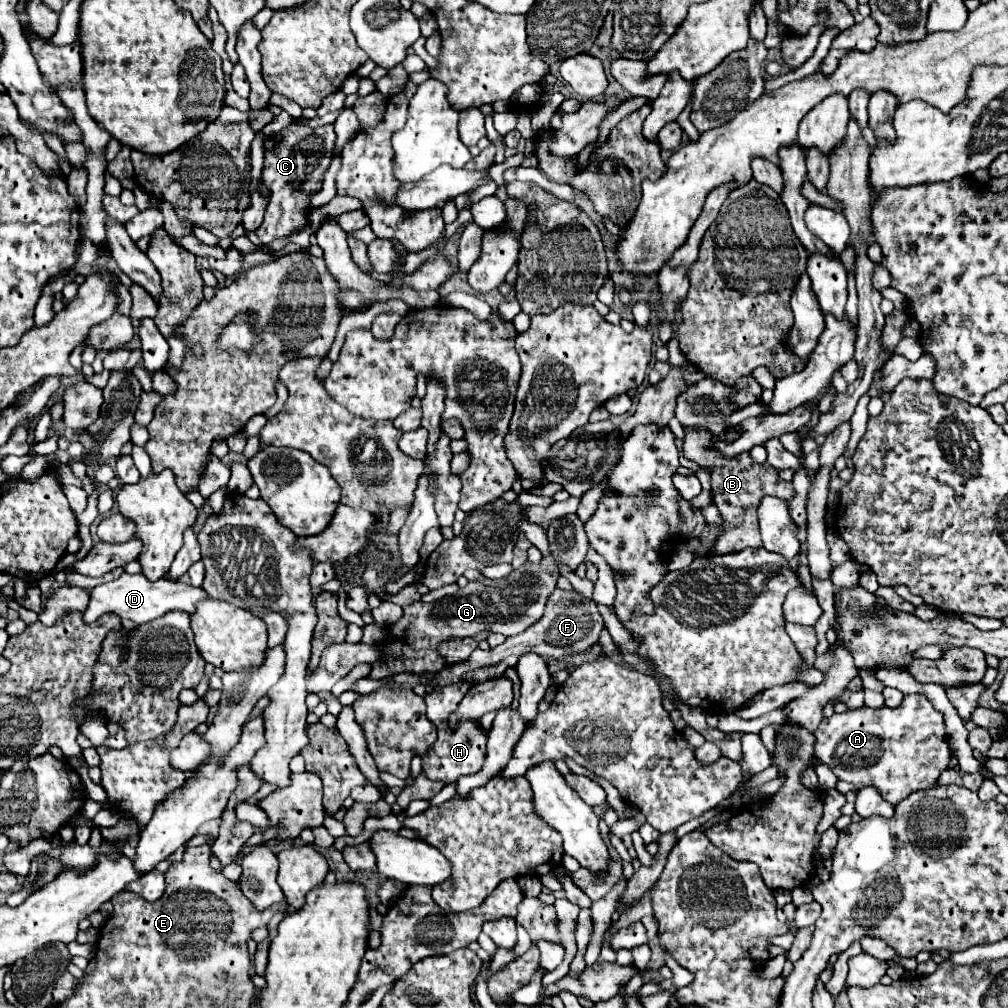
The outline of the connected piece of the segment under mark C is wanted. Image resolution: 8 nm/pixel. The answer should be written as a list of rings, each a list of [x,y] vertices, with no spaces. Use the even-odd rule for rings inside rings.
[[[289,124],[285,130],[273,134],[265,140],[265,184],[271,190],[271,200],[265,212],[263,224],[257,228],[259,240],[269,246],[277,238],[293,234],[301,224],[305,224],[305,212],[311,196],[323,186],[323,174],[331,166],[335,152],[335,132],[333,124],[311,128],[303,124]]]

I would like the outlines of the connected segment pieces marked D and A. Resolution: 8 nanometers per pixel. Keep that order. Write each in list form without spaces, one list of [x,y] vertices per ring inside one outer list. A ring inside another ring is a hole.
[[[123,572],[117,580],[111,580],[107,584],[101,584],[97,588],[91,590],[91,600],[87,610],[83,612],[83,622],[91,624],[97,618],[101,618],[103,614],[115,614],[121,620],[131,622],[133,626],[139,626],[143,622],[151,622],[159,616],[163,616],[165,612],[171,610],[185,610],[185,612],[193,612],[197,600],[205,600],[207,594],[203,588],[195,588],[191,584],[185,582],[171,582],[171,580],[157,580],[157,582],[149,582],[145,580],[143,574],[127,574]]]
[[[905,694],[903,704],[895,710],[863,706],[823,720],[815,732],[815,758],[827,764],[839,780],[851,782],[859,790],[873,786],[889,804],[897,806],[909,792],[933,788],[953,756],[943,714],[923,694]]]

